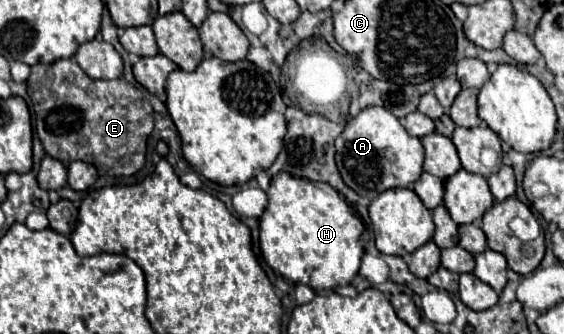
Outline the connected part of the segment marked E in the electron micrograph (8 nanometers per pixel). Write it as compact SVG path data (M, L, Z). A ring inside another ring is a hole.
M60 59L50 65L38 63L32 67L32 75L28 79L28 95L36 111L36 131L50 157L62 161L64 165L72 161L88 161L88 163L104 161L106 167L108 161L108 173L118 177L134 175L136 171L142 169L146 155L146 141L154 129L154 111L150 101L144 97L144 93L136 85L128 83L124 77L112 81L90 79L74 59Z

